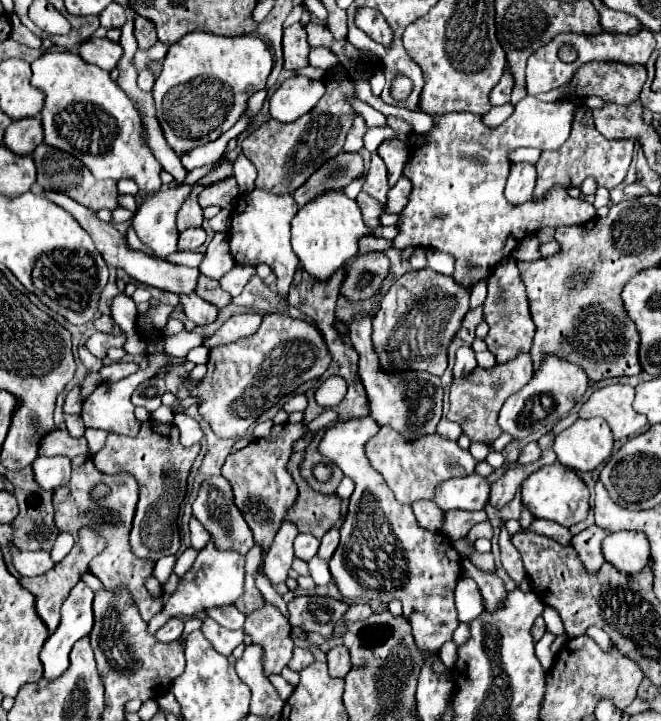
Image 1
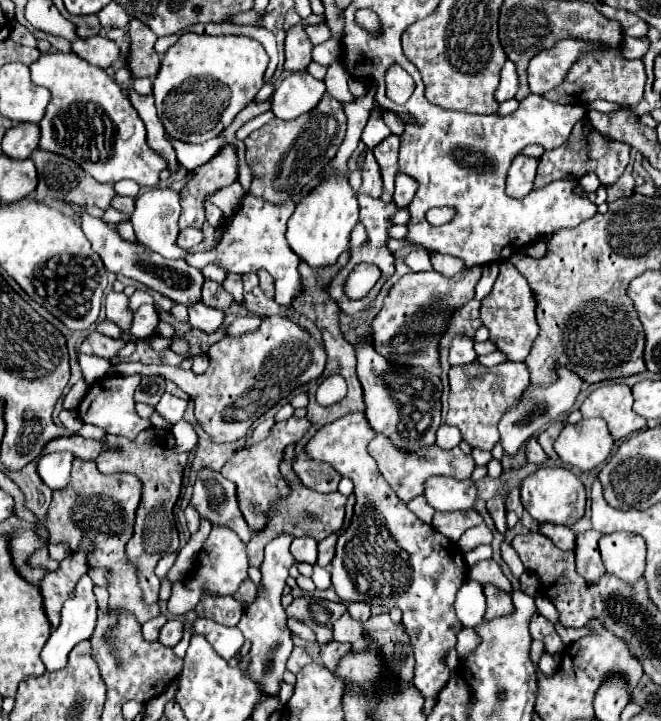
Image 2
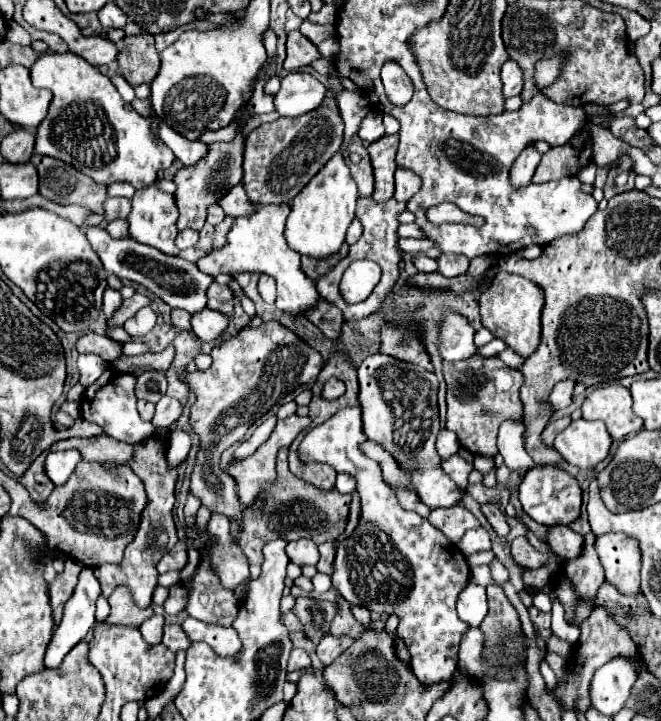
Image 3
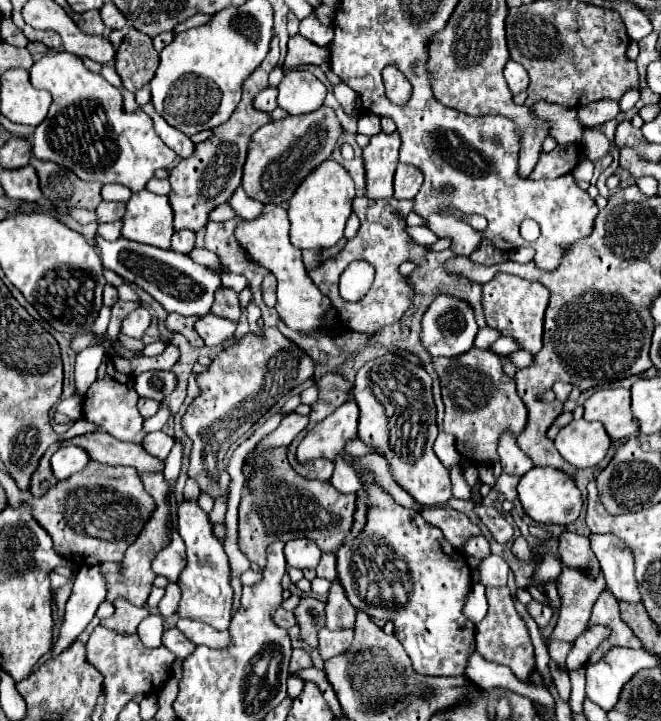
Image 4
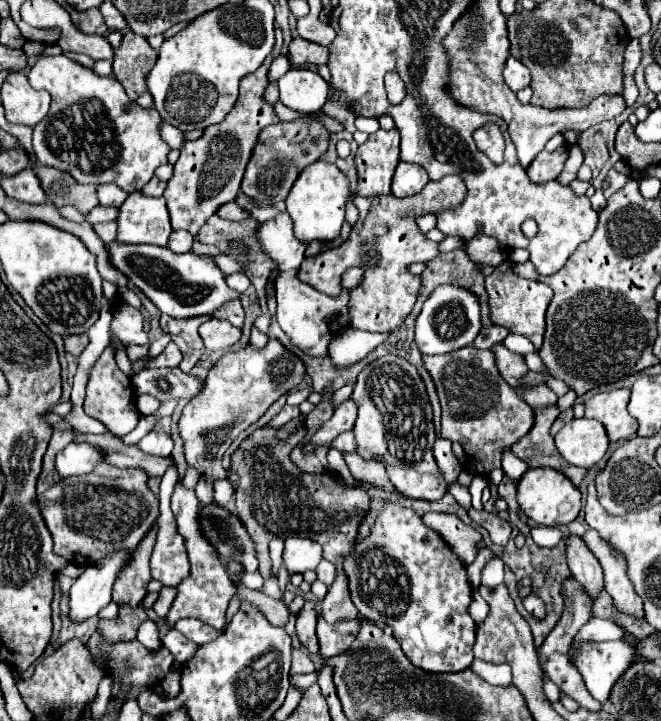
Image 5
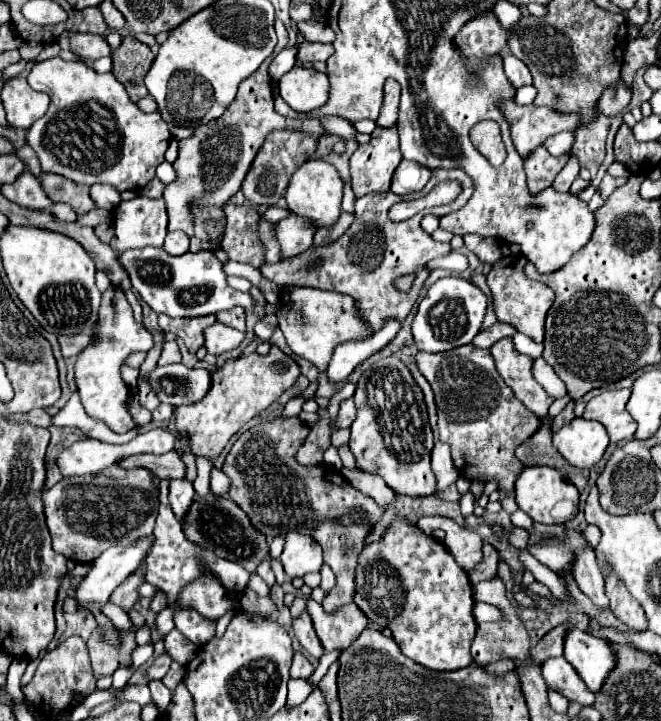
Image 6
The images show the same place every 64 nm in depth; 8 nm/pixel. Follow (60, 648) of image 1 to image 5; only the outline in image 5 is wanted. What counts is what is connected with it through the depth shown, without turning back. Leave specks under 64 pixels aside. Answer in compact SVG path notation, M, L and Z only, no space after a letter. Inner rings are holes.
M124 550L98 560L98 564L86 566L86 570L76 578L76 582L70 588L70 622L80 624L96 616L98 610L112 600L112 584L118 572L126 566L128 558L130 552Z

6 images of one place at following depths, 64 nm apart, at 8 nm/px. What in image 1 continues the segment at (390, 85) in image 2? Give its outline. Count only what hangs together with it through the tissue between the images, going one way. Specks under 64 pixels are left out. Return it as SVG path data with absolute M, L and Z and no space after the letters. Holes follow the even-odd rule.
M396 76L392 82L392 96L396 100L404 100L412 92L412 82L406 76Z

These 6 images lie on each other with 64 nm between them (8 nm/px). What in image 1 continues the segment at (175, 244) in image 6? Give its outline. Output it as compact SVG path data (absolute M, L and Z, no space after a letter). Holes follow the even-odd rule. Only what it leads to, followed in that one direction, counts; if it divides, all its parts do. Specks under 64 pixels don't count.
M188 228L180 234L178 250L198 250L206 242L206 232L202 228Z

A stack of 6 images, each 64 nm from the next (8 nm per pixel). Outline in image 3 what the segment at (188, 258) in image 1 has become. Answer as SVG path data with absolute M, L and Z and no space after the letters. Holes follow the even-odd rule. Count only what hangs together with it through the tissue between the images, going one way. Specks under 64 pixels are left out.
M254 204L254 212L246 218L236 218L222 248L212 250L204 258L196 262L196 266L206 274L238 274L238 272L266 272L276 281L277 298L275 305L290 312L290 314L304 314L314 306L318 300L318 290L308 276L300 270L300 254L294 252L286 238L284 226L290 214L288 204Z

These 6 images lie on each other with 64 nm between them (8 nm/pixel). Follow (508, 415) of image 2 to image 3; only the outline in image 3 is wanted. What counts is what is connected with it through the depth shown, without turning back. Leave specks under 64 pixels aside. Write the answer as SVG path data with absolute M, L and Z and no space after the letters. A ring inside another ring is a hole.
M568 378L568 380L558 382L558 384L556 384L556 388L552 388L552 392L550 392L548 400L546 400L546 404L552 408L552 412L558 412L558 410L562 410L562 408L570 406L574 386L576 386L576 382ZM524 418L520 420L504 420L504 424L500 424L500 432L498 432L498 452L504 458L504 464L510 470L530 470L534 466L534 462L530 460L530 456L524 450L524 432L526 432L526 424Z

